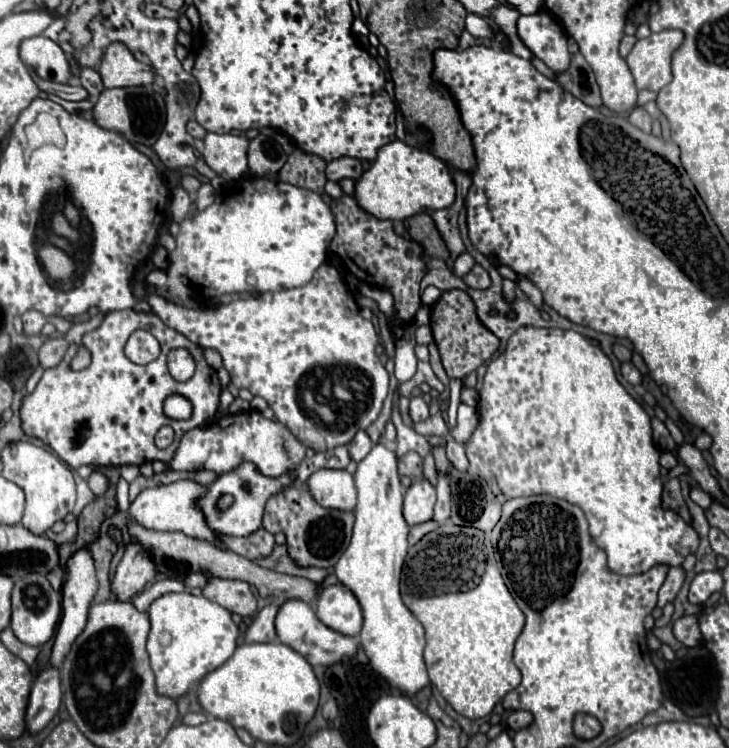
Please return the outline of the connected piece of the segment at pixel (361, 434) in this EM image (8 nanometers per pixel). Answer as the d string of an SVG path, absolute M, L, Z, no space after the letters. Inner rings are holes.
M359 430L359 432L355 434L355 438L353 438L353 442L349 444L349 454L351 454L351 458L353 458L355 462L361 462L361 460L371 452L371 448L373 448L371 438L367 436L365 430Z

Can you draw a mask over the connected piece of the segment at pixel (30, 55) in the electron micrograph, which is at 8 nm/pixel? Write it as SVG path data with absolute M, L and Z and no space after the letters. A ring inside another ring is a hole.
M33 36L19 46L21 60L39 76L65 84L71 78L67 58L63 50L45 36Z

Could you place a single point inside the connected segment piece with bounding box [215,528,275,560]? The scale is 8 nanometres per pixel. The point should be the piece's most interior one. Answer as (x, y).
(259, 544)

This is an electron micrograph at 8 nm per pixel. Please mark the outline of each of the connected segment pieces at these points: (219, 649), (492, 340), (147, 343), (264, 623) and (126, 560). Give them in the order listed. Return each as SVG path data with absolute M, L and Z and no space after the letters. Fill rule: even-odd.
M189 592L163 594L149 606L149 622L151 622L151 632L147 638L147 652L149 652L151 668L157 678L157 692L171 698L179 698L185 692L189 692L205 674L227 662L237 648L239 628L231 620L231 612L207 600L205 596L193 596Z
M447 290L431 308L431 330L435 344L441 354L443 368L449 378L465 378L469 372L479 368L485 360L489 360L499 348L499 338L487 330L477 318L475 304L465 290Z
M133 332L127 340L127 358L135 364L149 364L159 356L159 344L149 332Z
M265 606L257 616L253 618L251 626L245 632L245 642L273 642L277 638L275 634L275 614L277 606Z
M129 542L111 582L111 596L117 600L131 600L147 582L155 578L155 574L155 562L145 546L139 542Z

